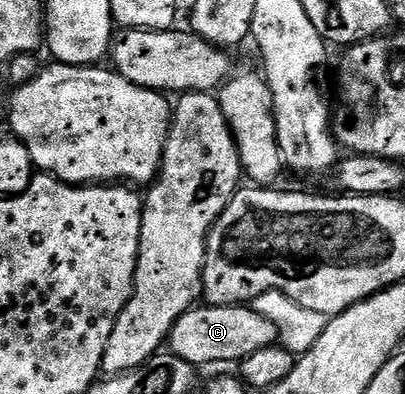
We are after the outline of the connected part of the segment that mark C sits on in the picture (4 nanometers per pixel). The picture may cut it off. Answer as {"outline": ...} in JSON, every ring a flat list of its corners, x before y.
{"outline":[[196,306,186,312,173,326,169,337,169,352,196,366,214,360,242,362,257,350,272,347,280,339,277,326,255,312,251,306]]}

